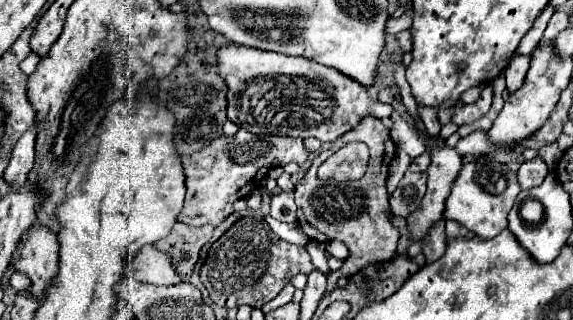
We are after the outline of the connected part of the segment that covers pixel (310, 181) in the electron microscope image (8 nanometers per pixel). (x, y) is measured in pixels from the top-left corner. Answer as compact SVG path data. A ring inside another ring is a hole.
M367 117L361 121L355 129L345 133L334 143L334 149L338 150L348 142L363 142L369 145L369 165L365 171L365 177L351 183L337 183L337 181L321 181L317 179L317 167L330 157L334 151L319 151L319 155L311 161L311 167L307 169L305 177L295 185L295 203L297 203L297 223L303 229L303 233L315 241L327 243L331 239L341 239L351 255L347 257L345 265L339 271L333 271L327 279L327 293L333 291L335 281L339 277L351 277L359 271L363 271L367 265L377 261L387 261L397 251L399 241L399 229L391 225L391 219L387 213L383 213L383 193L385 183L389 177L389 165L395 157L395 143L389 137L389 131L383 127L381 121L375 121Z

